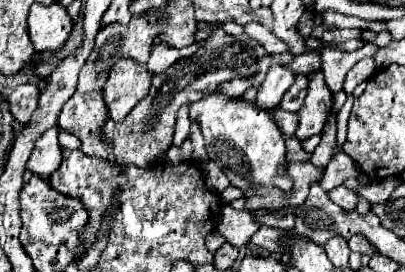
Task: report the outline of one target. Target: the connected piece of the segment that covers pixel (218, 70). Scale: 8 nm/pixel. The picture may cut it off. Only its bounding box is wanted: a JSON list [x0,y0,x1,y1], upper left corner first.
[103,30,271,168]

